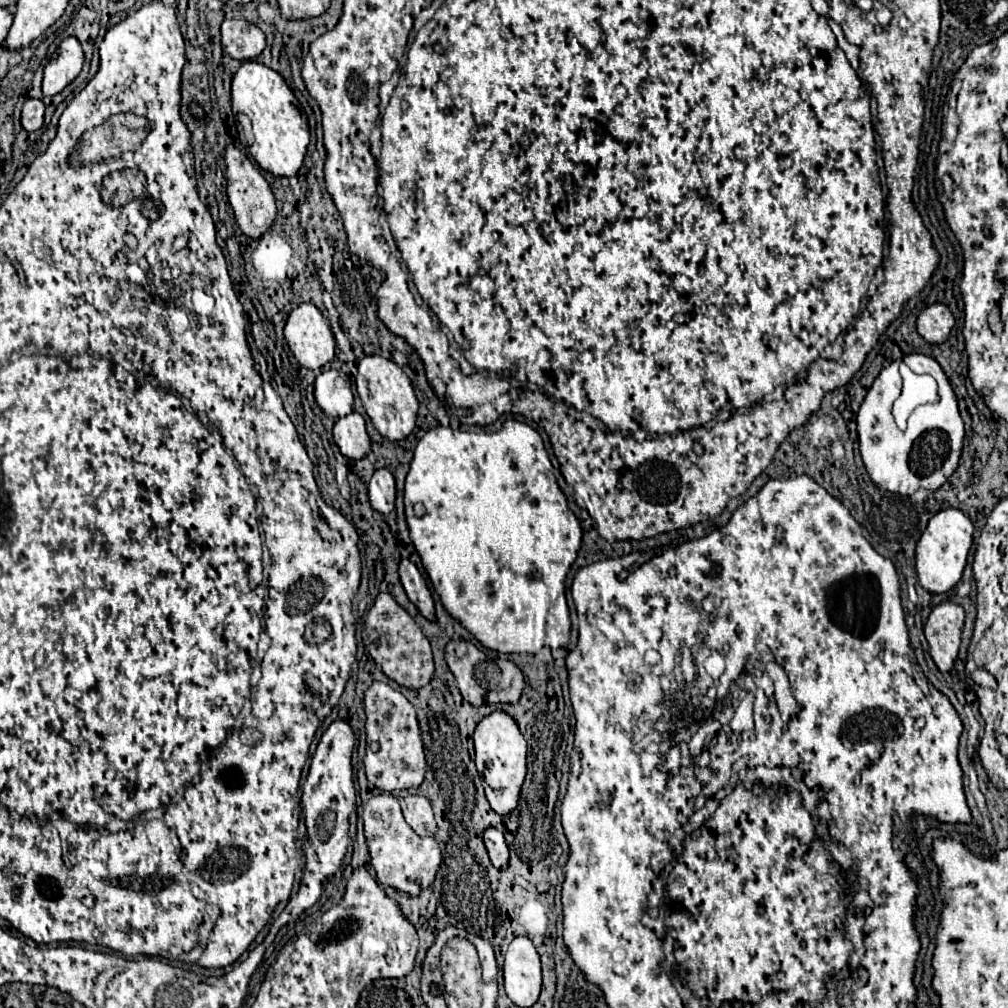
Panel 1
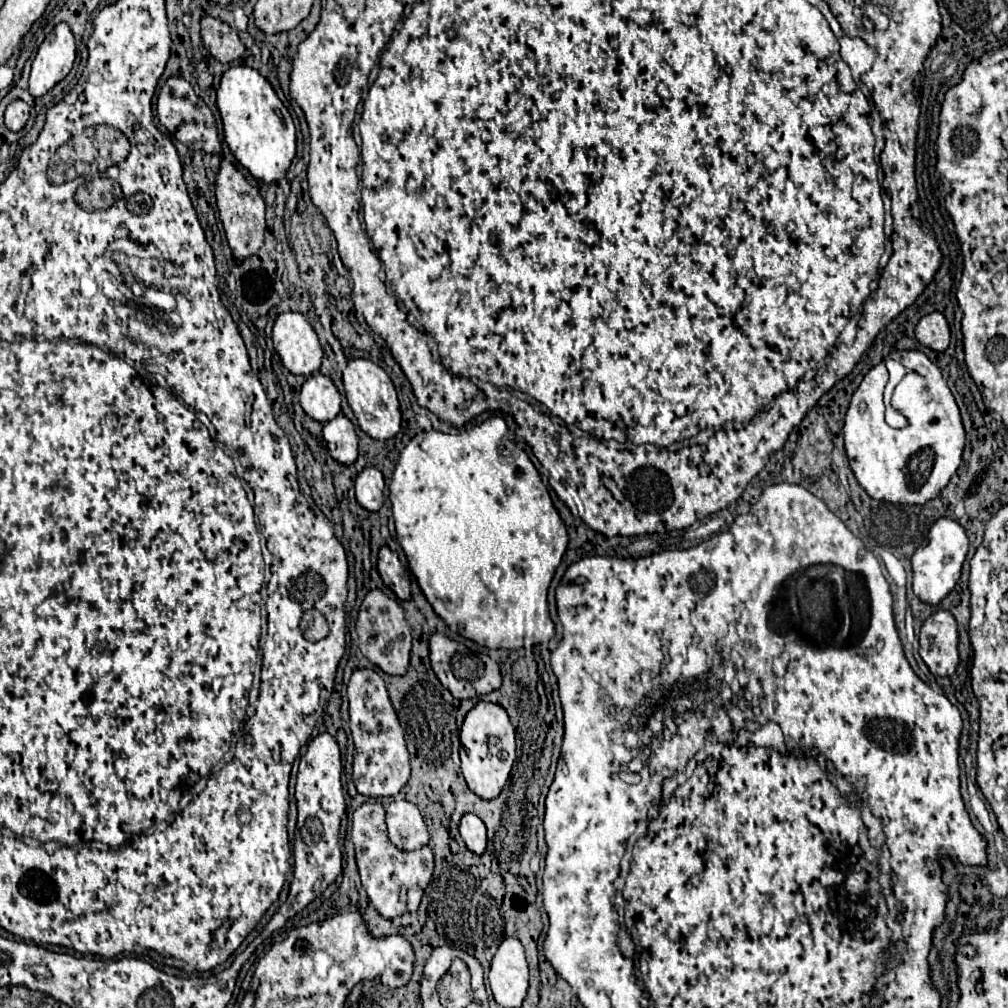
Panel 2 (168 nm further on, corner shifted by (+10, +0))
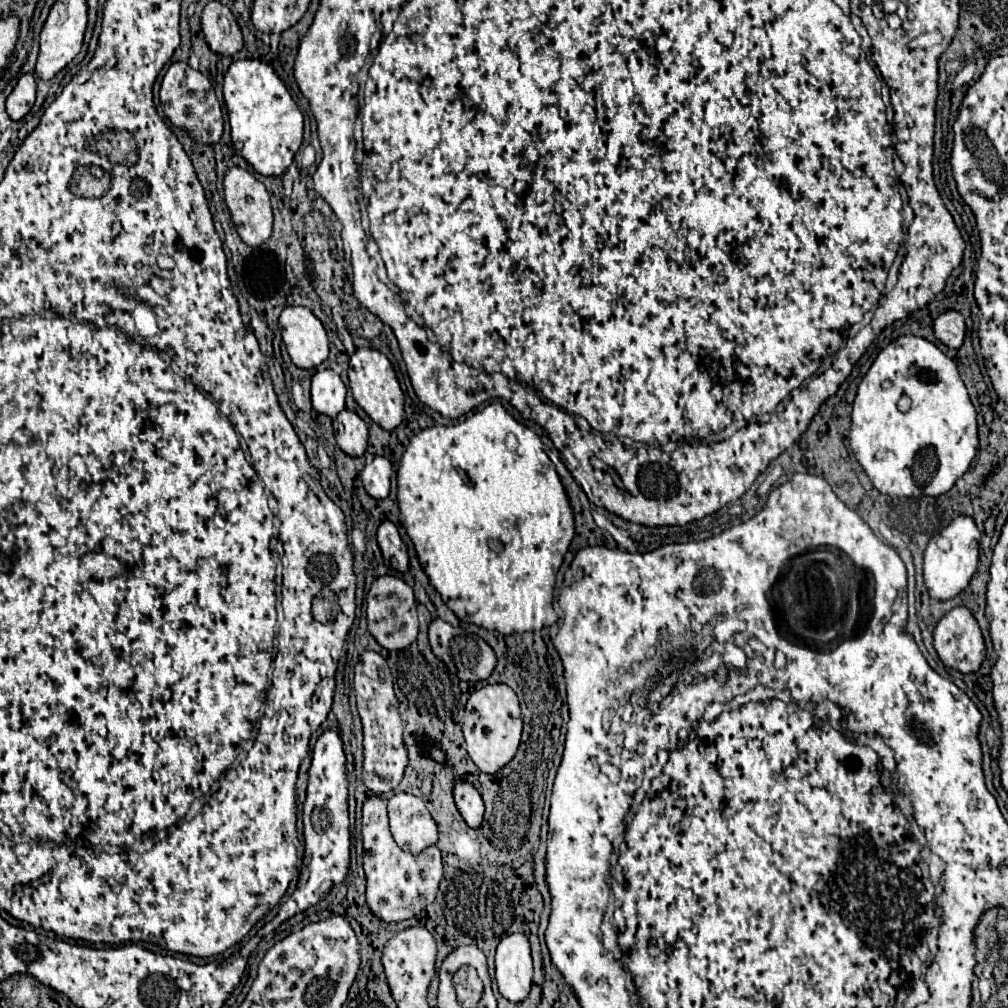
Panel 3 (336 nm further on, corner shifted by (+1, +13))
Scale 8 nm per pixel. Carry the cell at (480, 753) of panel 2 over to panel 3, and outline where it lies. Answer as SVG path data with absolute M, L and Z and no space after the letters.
M487 684L481 690L475 690L465 706L463 716L463 734L473 764L481 772L495 776L517 754L521 742L521 724L519 698L507 684Z

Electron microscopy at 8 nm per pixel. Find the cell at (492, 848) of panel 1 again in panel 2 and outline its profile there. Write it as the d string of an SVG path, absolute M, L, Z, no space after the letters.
M474 813L462 815L458 831L460 831L466 847L472 853L478 853L478 855L484 853L484 849L486 849L486 825L482 823L482 819L478 815L474 815Z

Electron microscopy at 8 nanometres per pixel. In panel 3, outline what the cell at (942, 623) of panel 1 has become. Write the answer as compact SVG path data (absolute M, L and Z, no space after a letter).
M965 606L947 612L933 630L935 650L947 668L977 672L985 658L985 642L977 620Z

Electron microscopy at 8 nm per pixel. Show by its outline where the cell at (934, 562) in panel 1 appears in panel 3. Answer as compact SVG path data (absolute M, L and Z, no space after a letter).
M959 516L945 526L937 538L939 542L933 542L933 538L927 544L925 550L925 564L923 564L923 578L925 586L931 594L931 598L937 600L949 600L957 596L965 586L969 584L973 572L977 570L977 558L979 558L979 540L981 532L977 530L971 516Z

